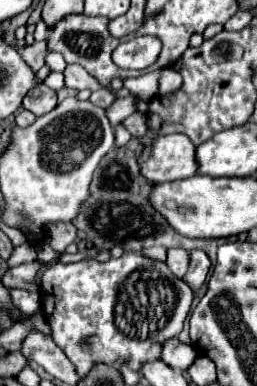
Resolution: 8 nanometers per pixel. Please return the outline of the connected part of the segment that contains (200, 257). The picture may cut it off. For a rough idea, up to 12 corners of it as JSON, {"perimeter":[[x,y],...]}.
{"perimeter":[[190,251],[184,281],[198,291],[208,275],[204,251]]}

